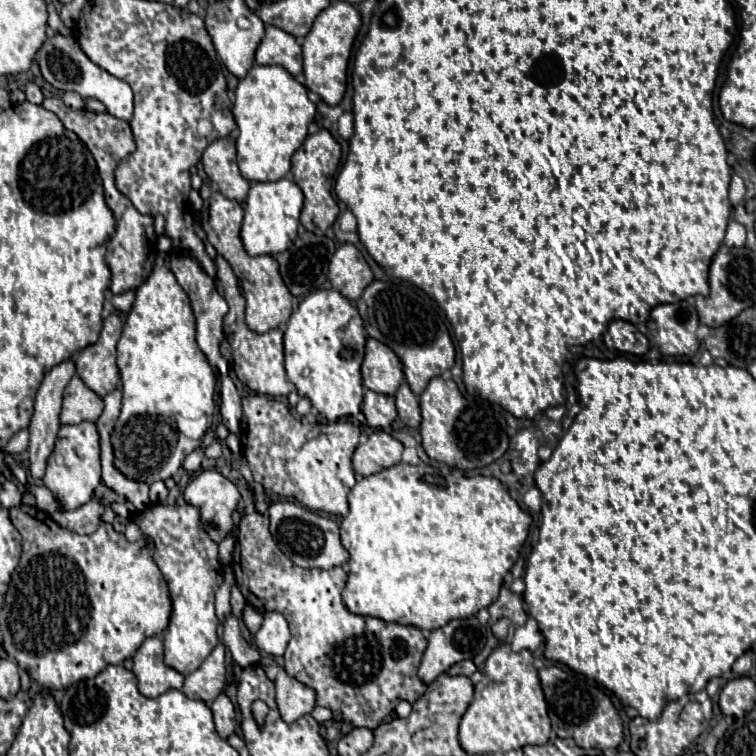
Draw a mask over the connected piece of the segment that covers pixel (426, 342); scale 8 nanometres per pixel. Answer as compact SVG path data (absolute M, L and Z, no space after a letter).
M374 280L360 298L366 304L366 332L370 338L388 344L404 364L406 382L420 396L426 384L454 366L454 344L444 322L442 308L420 288L404 280Z

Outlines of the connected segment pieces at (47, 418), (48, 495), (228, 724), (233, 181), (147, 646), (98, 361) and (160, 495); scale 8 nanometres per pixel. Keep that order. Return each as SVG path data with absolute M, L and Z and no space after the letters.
M62 362L58 366L54 366L42 380L38 394L36 394L36 402L34 402L34 416L30 420L30 448L28 448L28 456L30 456L30 474L34 479L42 479L46 472L46 464L48 464L48 456L52 454L52 448L56 444L56 432L60 430L60 408L62 408L62 392L66 388L66 384L70 382L70 378L74 376L74 362Z
M26 484L26 488L36 496L38 508L40 508L42 512L52 514L52 512L56 512L56 510L60 510L60 508L62 508L62 506L58 504L58 500L54 498L54 494L52 494L46 486L28 486L28 484Z
M220 694L214 704L212 704L212 714L214 714L214 724L216 730L222 738L228 738L236 732L236 712L232 702L228 700L226 694Z
M232 136L218 138L202 154L202 164L212 182L218 184L220 192L230 200L244 202L248 196L248 180L240 174L236 164L236 140Z
M146 638L144 644L134 654L134 668L132 672L138 678L138 690L148 696L156 698L170 688L182 688L184 676L174 668L164 664L164 644L162 638Z
M110 314L104 320L100 338L96 344L84 348L76 358L78 376L84 384L98 396L106 396L120 382L120 370L116 366L116 342L122 332L122 322L118 314Z
M156 481L150 485L149 498L151 503L164 502L169 490L163 481Z

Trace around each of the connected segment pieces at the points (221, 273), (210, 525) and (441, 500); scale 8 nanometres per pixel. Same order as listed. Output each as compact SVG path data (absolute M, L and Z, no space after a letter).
M218 256L218 258L216 258L216 268L218 268L218 274L216 274L216 284L238 284L236 274L232 272L230 264L228 264L222 256Z
M204 470L200 472L184 490L184 498L188 504L196 504L200 508L200 516L202 516L202 522L204 522L204 528L208 532L212 532L214 536L218 536L218 530L220 532L228 532L232 528L232 514L234 510L238 508L240 504L240 492L238 488L228 480L224 478L220 472L216 470Z
M396 464L392 468L386 468L378 474L366 476L366 478L358 478L356 486L350 490L348 496L350 502L350 512L348 516L342 520L340 526L340 538L342 538L342 546L350 552L350 572L348 572L348 582L346 588L342 592L342 600L346 604L346 608L352 614L362 614L362 616L374 616L386 622L396 622L396 624L406 624L406 626L416 626L420 630L436 630L442 628L444 624L448 624L448 620L456 620L456 618L468 618L474 616L480 608L488 608L500 592L500 586L504 582L504 576L510 572L510 568L514 566L514 562L518 560L520 548L528 536L528 526L532 522L530 514L524 512L518 502L508 494L506 486L496 480L496 478L486 478L486 476L462 476L462 478L454 478L450 474L448 468L444 468L444 474L428 464L418 464L418 466L410 466L410 464Z

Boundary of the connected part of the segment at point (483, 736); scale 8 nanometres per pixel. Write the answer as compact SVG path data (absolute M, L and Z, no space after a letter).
M500 644L486 660L484 678L476 684L474 700L460 720L460 744L468 754L494 754L548 742L548 708L532 664L532 652L512 652L510 644Z

